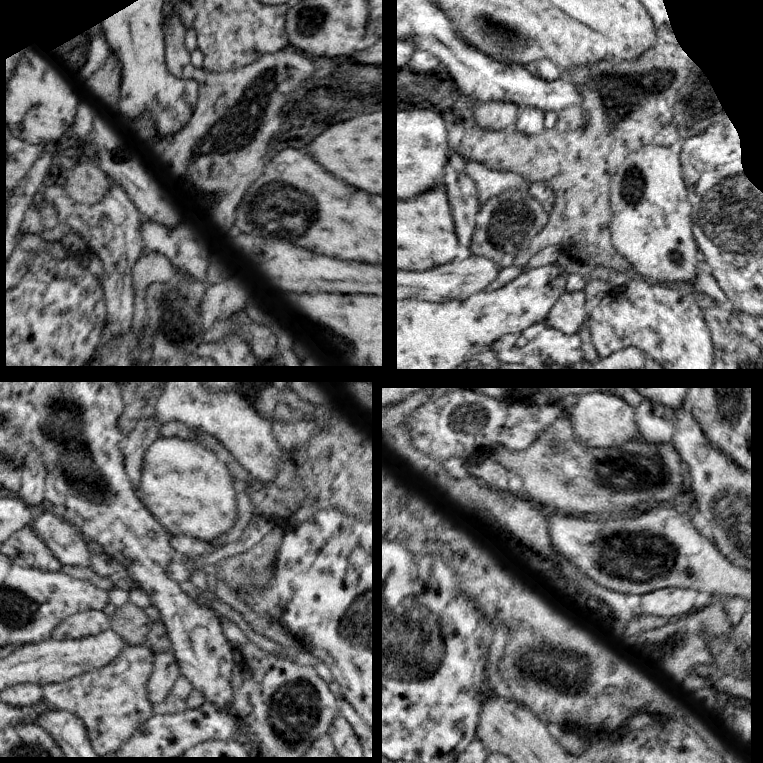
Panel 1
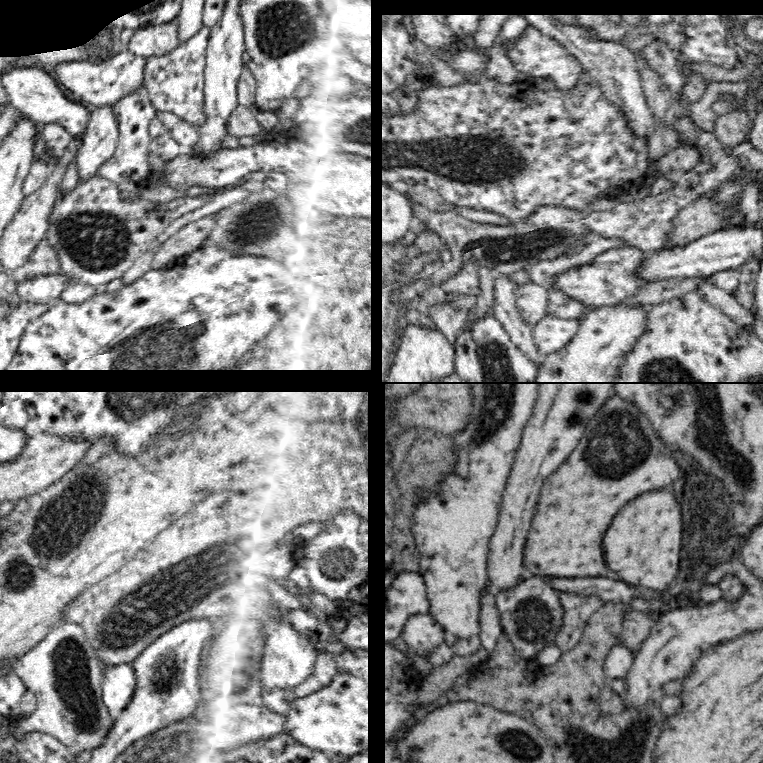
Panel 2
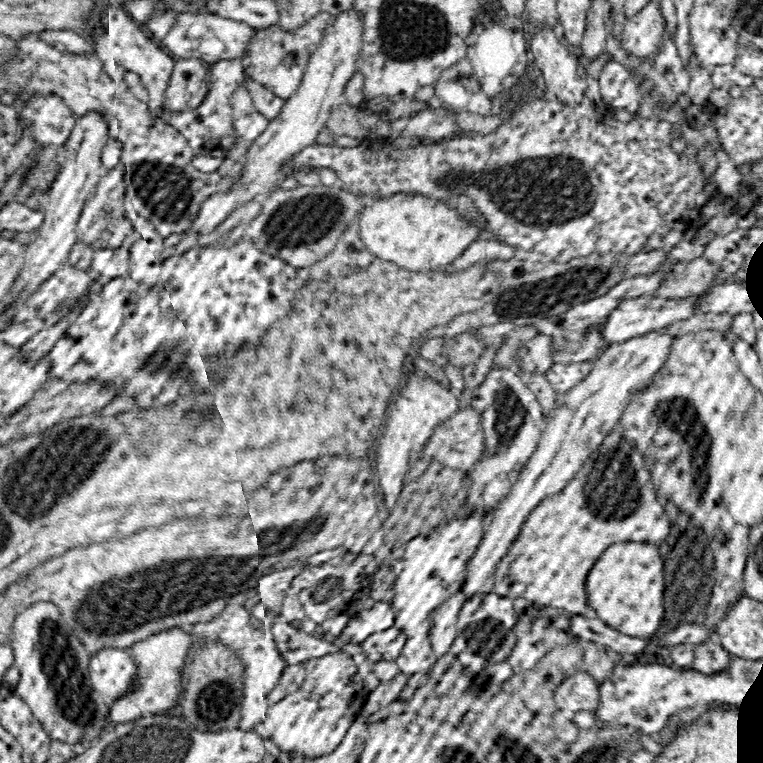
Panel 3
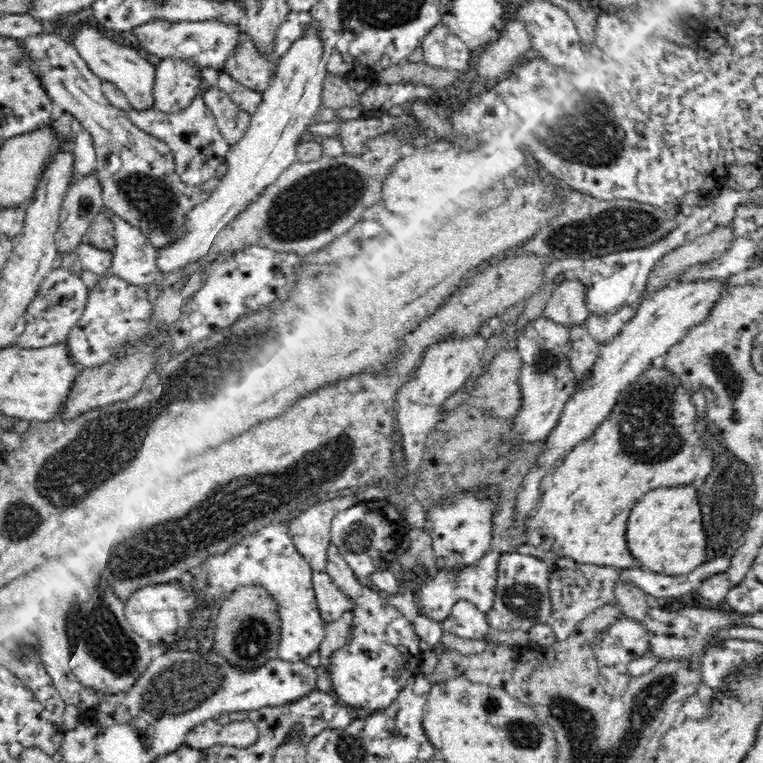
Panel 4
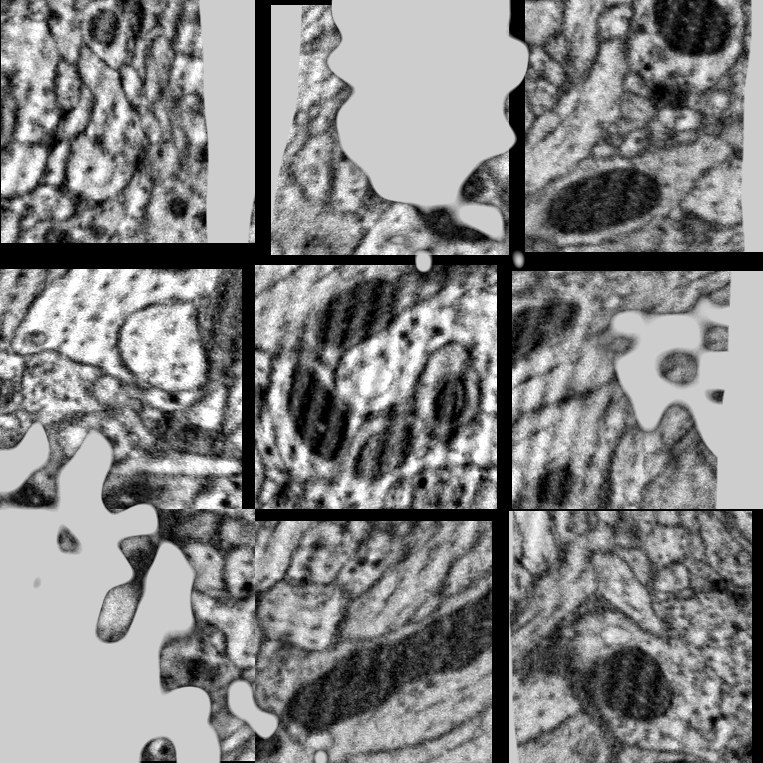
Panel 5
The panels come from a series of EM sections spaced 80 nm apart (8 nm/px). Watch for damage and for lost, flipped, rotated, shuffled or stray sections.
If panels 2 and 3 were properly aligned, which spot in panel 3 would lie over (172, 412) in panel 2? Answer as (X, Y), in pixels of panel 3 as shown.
(179, 408)

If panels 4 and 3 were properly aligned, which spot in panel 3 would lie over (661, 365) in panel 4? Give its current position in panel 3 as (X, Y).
(628, 417)

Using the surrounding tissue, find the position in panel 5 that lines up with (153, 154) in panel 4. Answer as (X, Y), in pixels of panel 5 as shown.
(207, 634)

